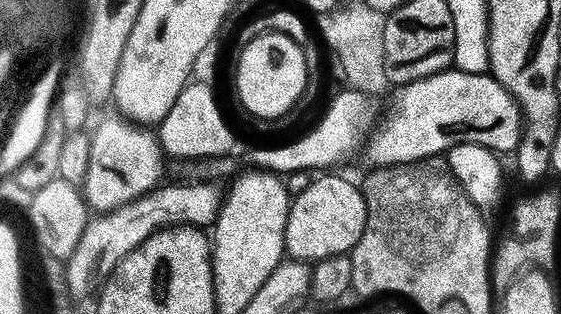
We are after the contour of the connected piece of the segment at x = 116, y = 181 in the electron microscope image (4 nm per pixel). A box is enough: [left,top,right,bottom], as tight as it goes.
[82,116,166,212]

